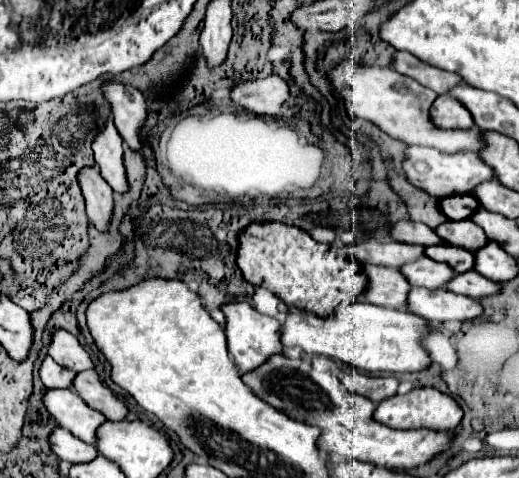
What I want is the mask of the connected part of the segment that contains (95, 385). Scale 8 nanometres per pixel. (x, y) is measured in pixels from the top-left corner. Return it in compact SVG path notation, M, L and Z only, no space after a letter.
M82 370L76 374L70 386L90 408L104 414L108 420L122 420L126 416L124 404L100 382L94 370Z

